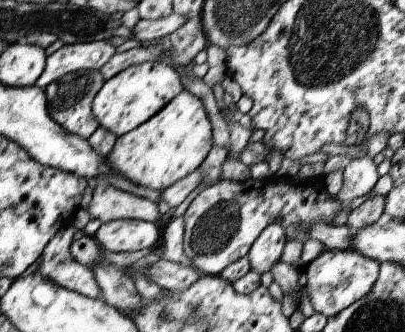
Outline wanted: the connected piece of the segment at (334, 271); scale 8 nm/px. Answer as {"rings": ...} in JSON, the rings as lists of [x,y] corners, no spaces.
{"rings":[[[324,250],[317,259],[304,267],[307,275],[307,290],[313,308],[318,315],[337,316],[359,299],[365,298],[376,285],[380,273],[380,263],[356,250]]]}

